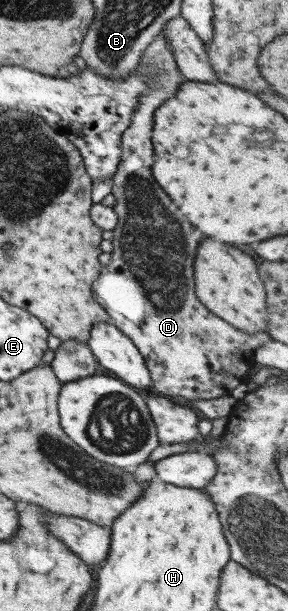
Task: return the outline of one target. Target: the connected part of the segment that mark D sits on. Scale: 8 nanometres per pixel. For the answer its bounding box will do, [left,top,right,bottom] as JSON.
[92,32,272,406]

